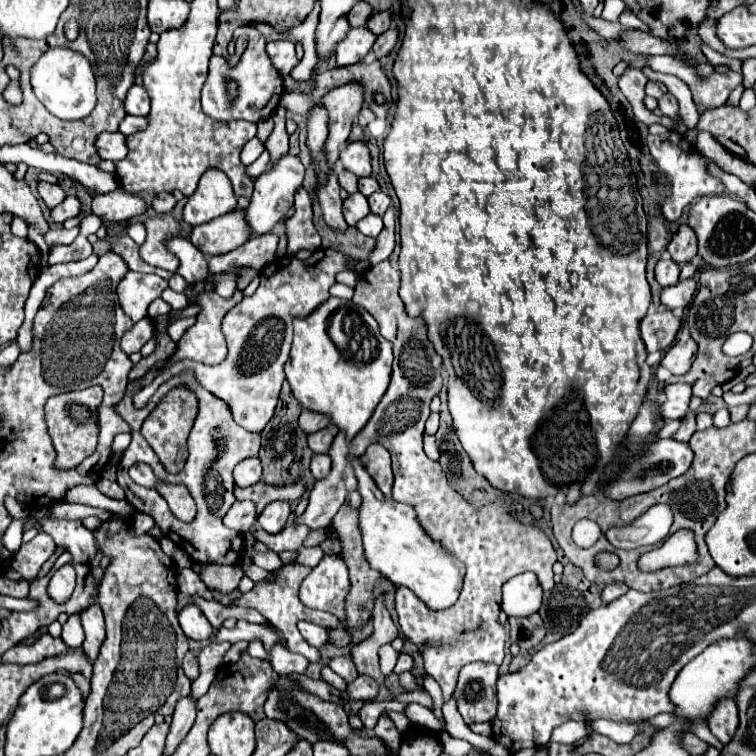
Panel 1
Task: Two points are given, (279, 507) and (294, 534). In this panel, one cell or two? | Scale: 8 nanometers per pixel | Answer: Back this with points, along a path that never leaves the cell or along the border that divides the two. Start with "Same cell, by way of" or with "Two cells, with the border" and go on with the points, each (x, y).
Two cells, with the border (259, 527), (267, 531), (267, 533), (277, 534), (291, 522)

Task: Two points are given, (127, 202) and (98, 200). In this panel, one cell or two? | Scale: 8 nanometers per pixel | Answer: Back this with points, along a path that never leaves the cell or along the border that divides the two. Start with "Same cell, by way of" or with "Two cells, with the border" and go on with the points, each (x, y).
Same cell, by way of (112, 201)

